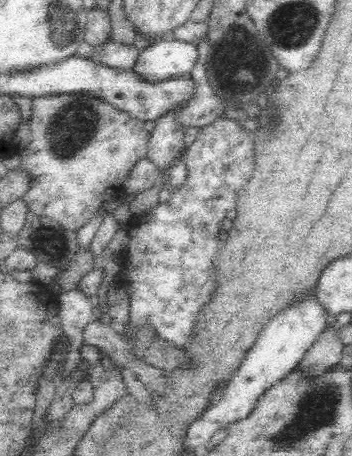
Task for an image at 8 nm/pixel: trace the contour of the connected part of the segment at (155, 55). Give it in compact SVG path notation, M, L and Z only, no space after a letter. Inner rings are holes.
M160 38L139 51L134 64L149 81L190 73L198 60L198 45L174 38Z

